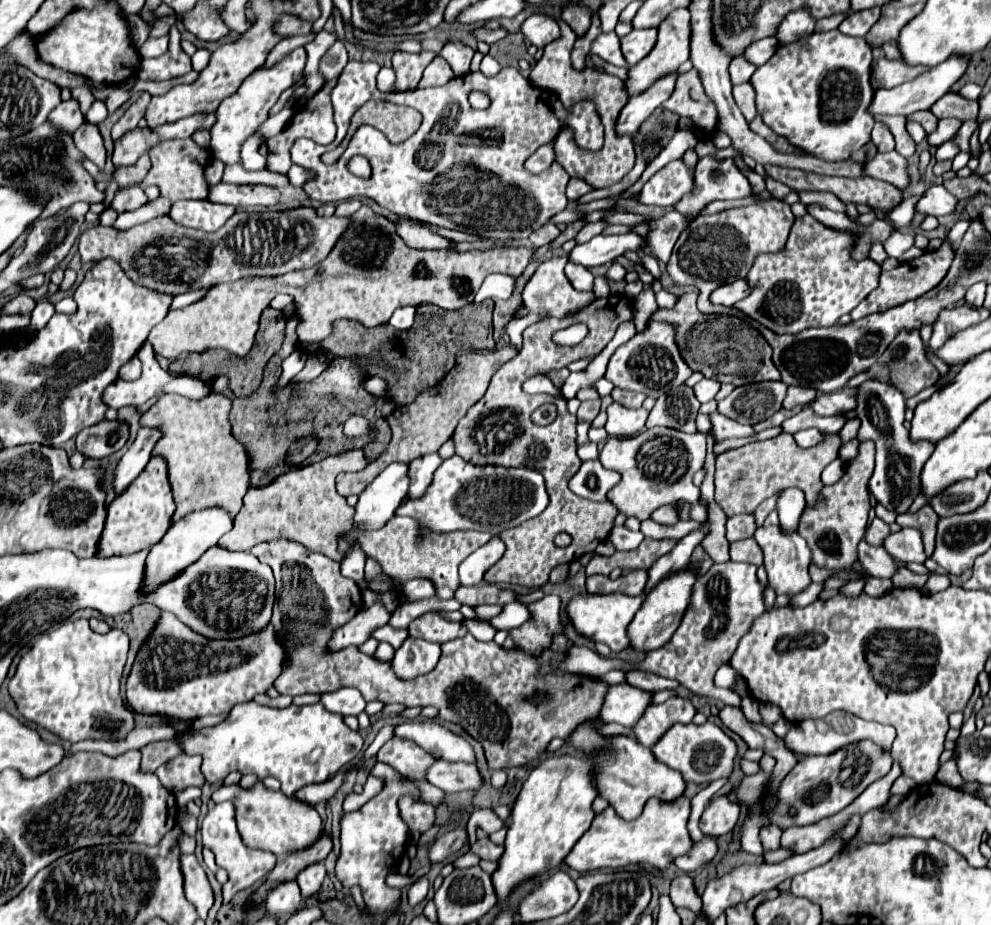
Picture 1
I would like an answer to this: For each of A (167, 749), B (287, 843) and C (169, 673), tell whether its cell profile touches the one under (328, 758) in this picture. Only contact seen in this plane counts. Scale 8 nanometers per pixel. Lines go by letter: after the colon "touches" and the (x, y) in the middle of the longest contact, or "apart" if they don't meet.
A: touches (180, 745)
B: touches (286, 795)
C: touches (240, 703)

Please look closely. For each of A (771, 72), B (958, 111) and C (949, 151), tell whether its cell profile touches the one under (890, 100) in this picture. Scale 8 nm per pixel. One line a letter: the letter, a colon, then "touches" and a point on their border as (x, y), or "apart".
A: touches (869, 105)
B: touches (939, 98)
C: apart

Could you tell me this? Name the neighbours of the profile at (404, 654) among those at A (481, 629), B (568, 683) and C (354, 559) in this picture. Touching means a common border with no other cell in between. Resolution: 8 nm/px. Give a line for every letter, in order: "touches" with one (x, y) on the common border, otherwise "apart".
A: apart
B: touches (418, 675)
C: apart

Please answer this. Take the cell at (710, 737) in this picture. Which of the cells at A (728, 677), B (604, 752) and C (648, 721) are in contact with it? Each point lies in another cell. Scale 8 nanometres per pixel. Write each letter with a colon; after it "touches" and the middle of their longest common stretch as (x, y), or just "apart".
A: apart
B: touches (668, 766)
C: touches (668, 729)

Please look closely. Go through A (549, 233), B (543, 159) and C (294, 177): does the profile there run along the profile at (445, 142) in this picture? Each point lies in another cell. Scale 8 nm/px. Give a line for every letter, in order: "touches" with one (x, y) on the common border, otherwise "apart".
A: touches (536, 229)
B: touches (533, 153)
C: touches (304, 169)

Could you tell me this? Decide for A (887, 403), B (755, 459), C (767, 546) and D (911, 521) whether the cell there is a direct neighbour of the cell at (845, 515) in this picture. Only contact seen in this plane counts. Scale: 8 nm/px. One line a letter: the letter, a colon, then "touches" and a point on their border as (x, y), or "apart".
A: touches (874, 461)
B: touches (818, 499)
C: touches (806, 544)
D: apart

